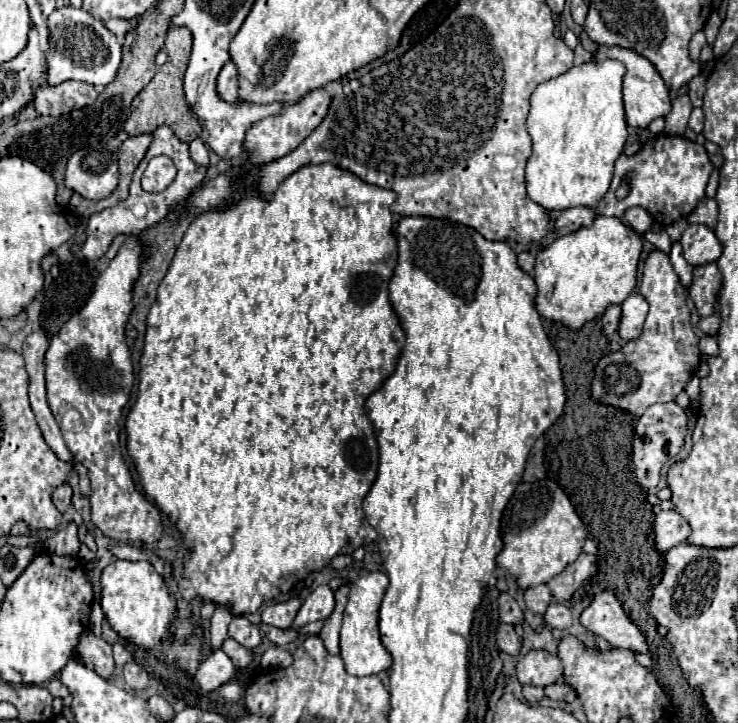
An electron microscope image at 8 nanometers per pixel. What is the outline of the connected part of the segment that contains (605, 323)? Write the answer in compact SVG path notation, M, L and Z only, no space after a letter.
M609 306L603 316L601 316L601 328L605 336L611 336L613 332L617 332L619 328L619 314L621 314L621 306Z

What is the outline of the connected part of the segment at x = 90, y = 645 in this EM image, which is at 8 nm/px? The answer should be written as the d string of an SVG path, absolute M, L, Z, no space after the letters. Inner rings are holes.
M85 630L79 636L79 644L75 648L79 660L95 670L101 678L111 678L115 672L115 660L111 644L107 644L101 636L95 636L91 630Z

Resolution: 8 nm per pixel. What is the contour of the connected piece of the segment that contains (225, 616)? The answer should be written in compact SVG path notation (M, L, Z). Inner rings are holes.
M217 606L215 614L211 616L211 642L209 642L211 650L221 648L223 640L227 638L227 626L229 626L231 618L233 618L233 614L225 606Z

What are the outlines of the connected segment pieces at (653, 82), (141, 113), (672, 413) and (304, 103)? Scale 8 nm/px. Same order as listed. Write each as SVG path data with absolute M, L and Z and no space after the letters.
M599 44L597 52L591 58L593 62L601 62L601 60L619 60L625 64L627 72L623 76L623 94L625 94L625 120L629 126L633 128L647 128L655 118L659 116L667 116L671 112L671 96L669 96L669 88L665 86L661 74L657 72L657 68L639 52L631 50L631 48L623 48L623 46L607 46L607 44Z
M169 28L167 38L165 38L167 62L157 68L153 80L131 102L131 112L129 112L129 116L123 124L123 130L129 136L151 134L159 126L167 124L181 142L189 144L191 140L199 138L203 128L201 128L199 120L189 112L189 106L187 106L187 100L185 100L185 94L183 94L183 74L185 74L189 54L191 54L191 40L193 38L191 38L191 32L187 28Z
M675 402L651 404L645 410L645 414L639 418L639 422L635 426L635 438L633 438L633 466L635 466L637 482L643 488L655 488L657 486L663 464L671 462L681 452L685 434L687 434L687 414Z
M313 90L297 104L285 106L283 114L279 114L275 118L265 118L259 124L255 124L245 138L245 148L251 150L249 158L247 158L247 172L253 172L253 166L277 160L277 158L289 154L291 150L295 150L321 124L321 120L327 114L329 104L331 104L331 96L325 90Z

